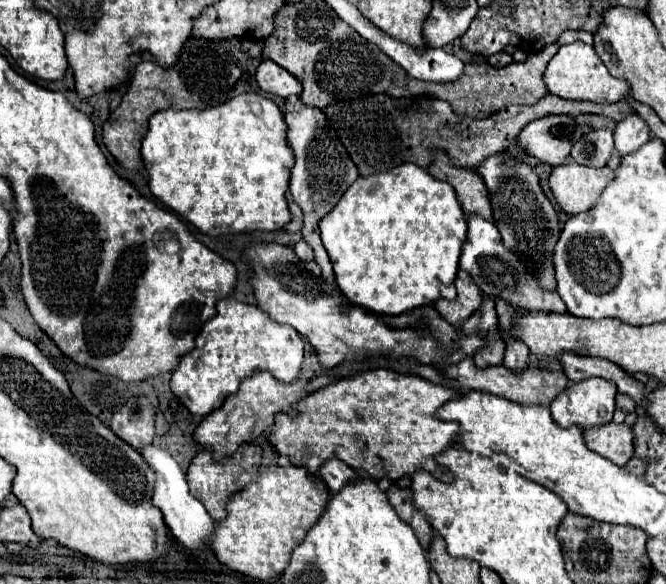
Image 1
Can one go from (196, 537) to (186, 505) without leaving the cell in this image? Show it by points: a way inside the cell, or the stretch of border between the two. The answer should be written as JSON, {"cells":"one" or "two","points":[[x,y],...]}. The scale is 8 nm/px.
{"cells":"one","points":[[192,521]]}

